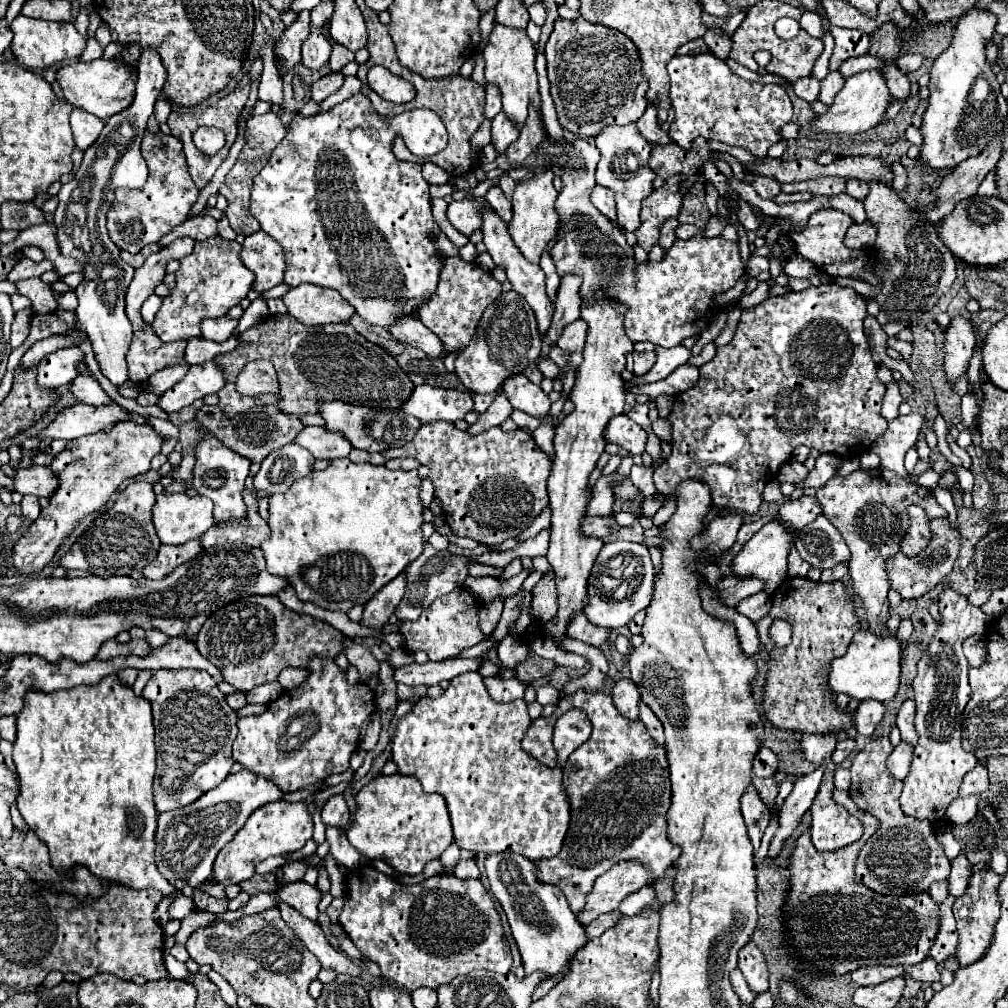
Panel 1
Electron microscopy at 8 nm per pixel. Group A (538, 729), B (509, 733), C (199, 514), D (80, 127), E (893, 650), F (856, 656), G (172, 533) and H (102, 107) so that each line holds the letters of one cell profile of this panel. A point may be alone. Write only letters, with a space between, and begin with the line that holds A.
A
B
C G
D
E F
H

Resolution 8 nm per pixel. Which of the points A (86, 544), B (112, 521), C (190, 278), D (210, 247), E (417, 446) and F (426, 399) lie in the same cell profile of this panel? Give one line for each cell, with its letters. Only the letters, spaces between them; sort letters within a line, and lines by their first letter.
A B
C D
E
F

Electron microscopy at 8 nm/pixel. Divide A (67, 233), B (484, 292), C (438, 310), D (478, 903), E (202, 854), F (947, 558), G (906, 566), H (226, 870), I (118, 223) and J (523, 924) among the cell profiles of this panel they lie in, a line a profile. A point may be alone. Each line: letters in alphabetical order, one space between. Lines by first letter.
A
B C
D
E
F G
H
I
J

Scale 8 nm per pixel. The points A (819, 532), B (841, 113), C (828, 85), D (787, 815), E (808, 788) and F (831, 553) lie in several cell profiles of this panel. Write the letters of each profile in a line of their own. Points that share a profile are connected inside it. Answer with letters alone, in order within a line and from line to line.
A F
B
C
D E

